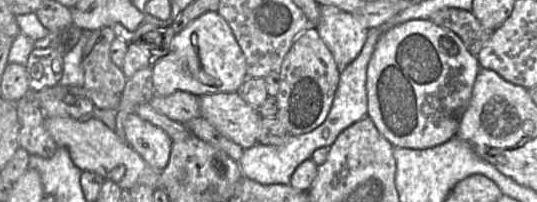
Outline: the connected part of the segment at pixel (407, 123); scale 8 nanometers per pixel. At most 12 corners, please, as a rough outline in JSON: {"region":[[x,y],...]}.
{"region":[[430,19],[377,41],[367,116],[394,147],[457,135],[481,67]]}

